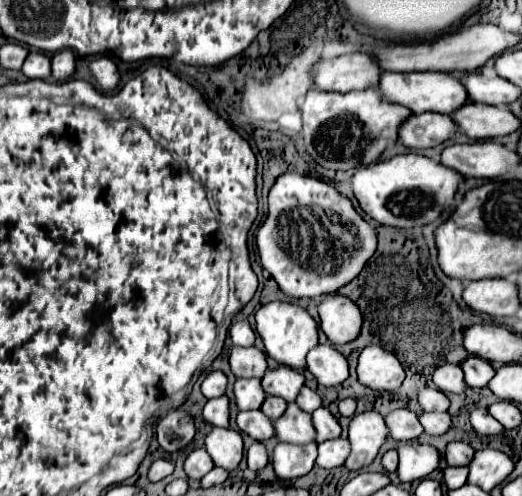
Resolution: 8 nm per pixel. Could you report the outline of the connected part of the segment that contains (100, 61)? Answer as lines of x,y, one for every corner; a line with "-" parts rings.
99,56
89,64
89,70
93,74
93,78
99,82
99,86
103,90
113,90
119,84
119,72
117,66
113,64
113,60
109,60
107,56

